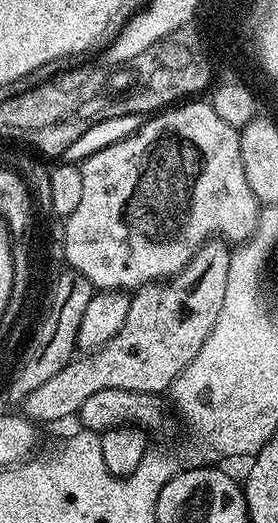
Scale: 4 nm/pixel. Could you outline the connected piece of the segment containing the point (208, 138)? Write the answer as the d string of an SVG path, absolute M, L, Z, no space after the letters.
M204 99L157 112L137 133L82 161L82 199L63 222L62 242L65 262L75 272L86 275L93 288L132 291L180 273L200 247L217 235L248 239L255 234L261 206L250 191L250 183L246 183L239 132L219 117L212 104L200 100Z

